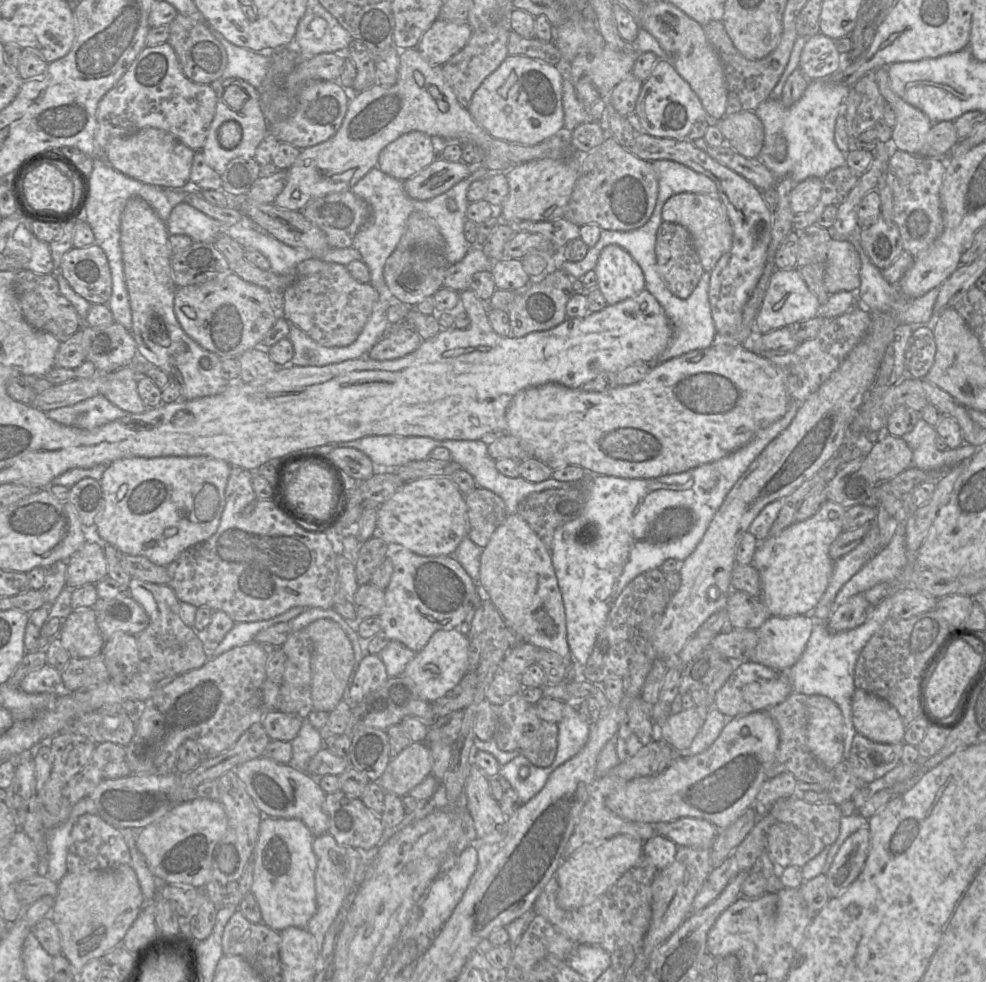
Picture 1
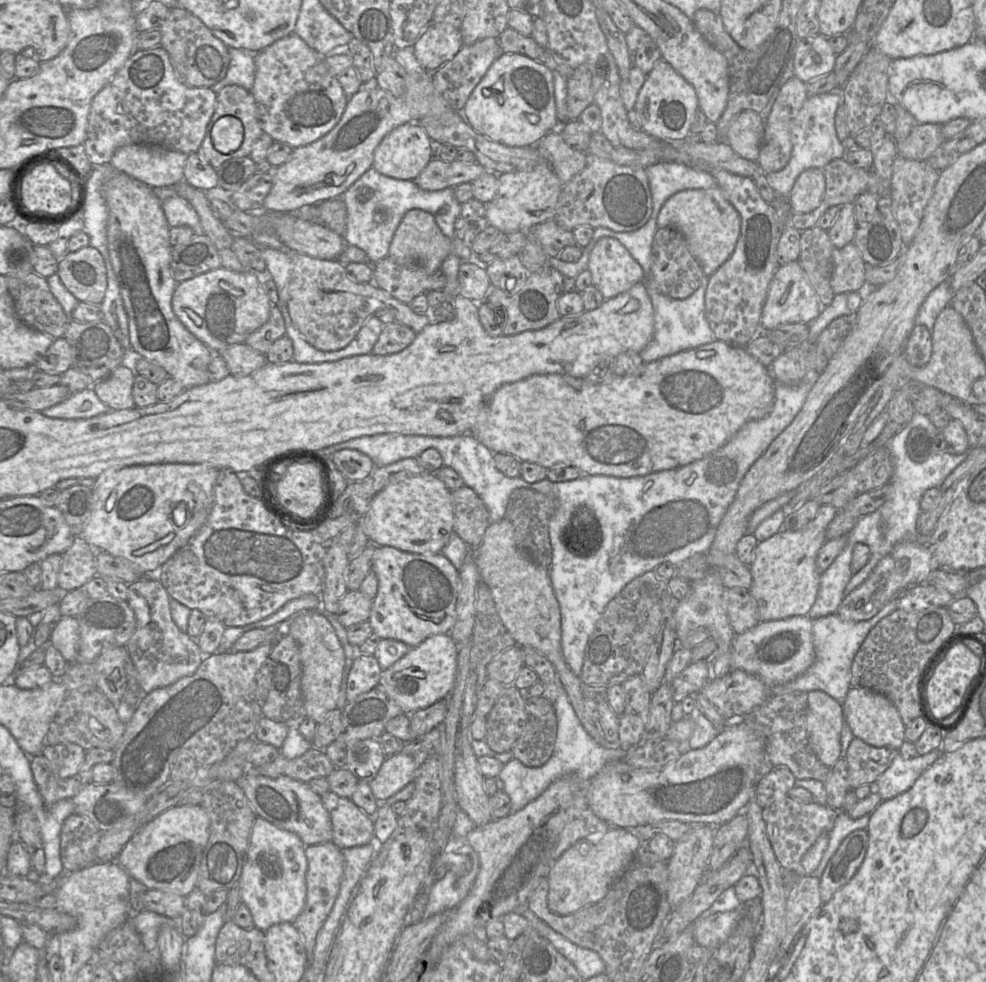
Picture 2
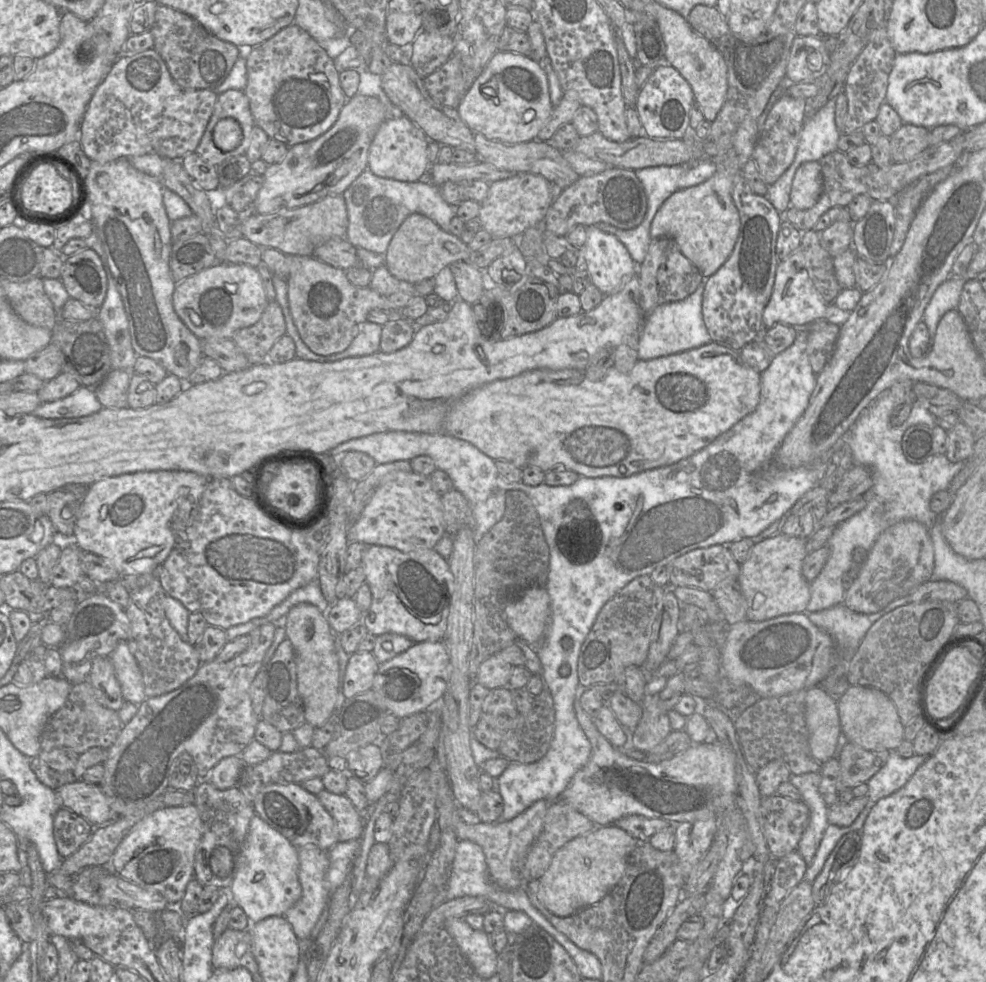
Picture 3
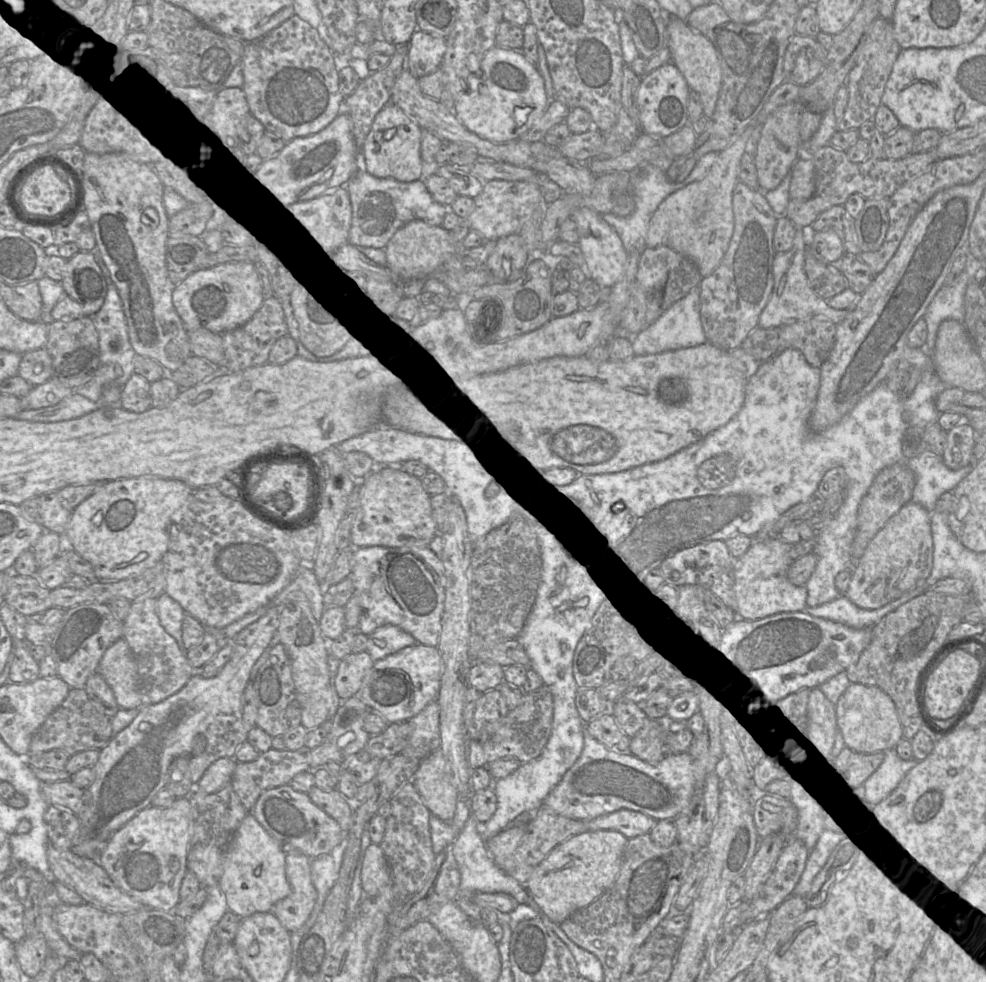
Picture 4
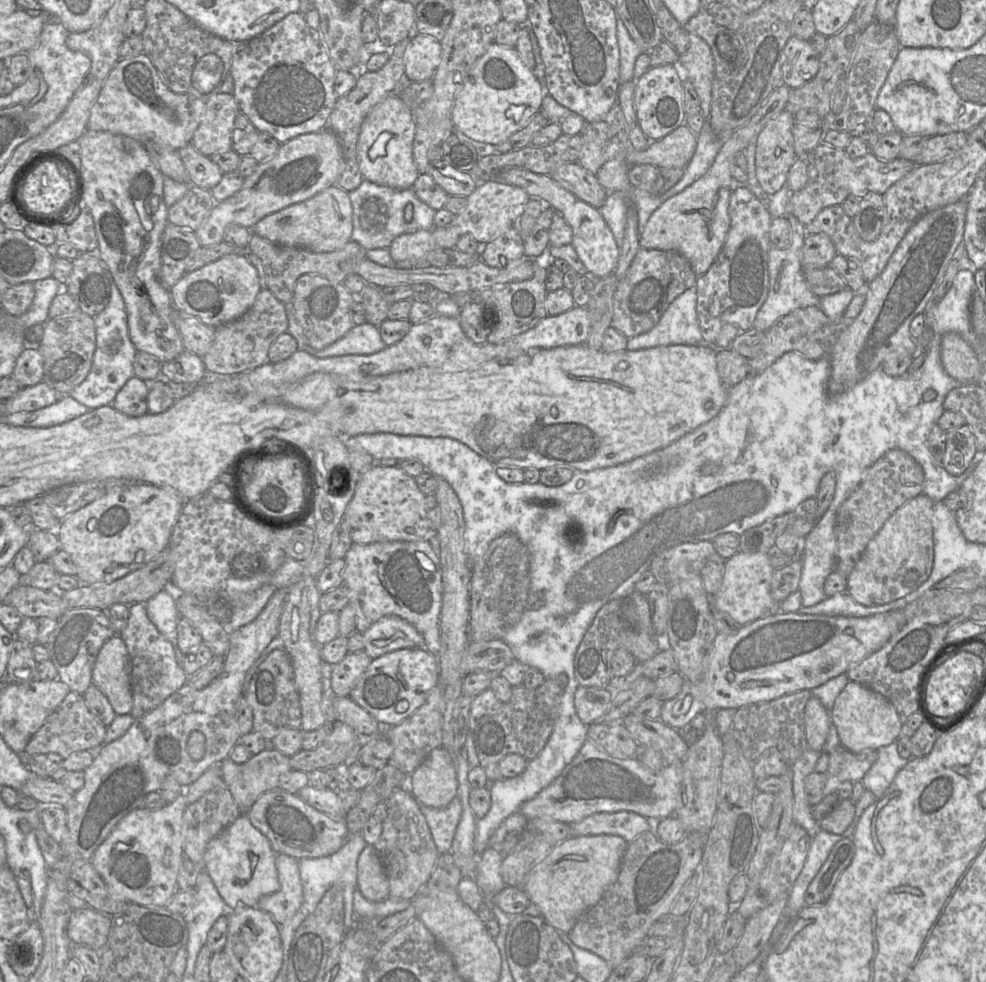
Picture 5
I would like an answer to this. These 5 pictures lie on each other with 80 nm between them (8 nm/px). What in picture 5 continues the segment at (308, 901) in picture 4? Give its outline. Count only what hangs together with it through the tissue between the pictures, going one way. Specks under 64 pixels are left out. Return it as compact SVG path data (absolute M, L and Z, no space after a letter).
M276 854L275 865L280 889L263 896L257 907L268 913L277 924L284 924L300 908L303 902L303 887L296 858L286 854Z

